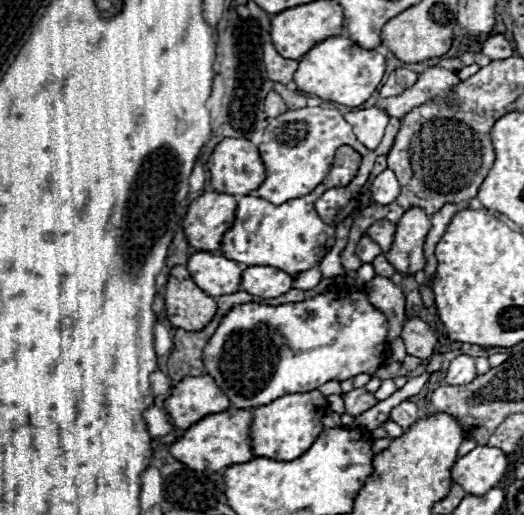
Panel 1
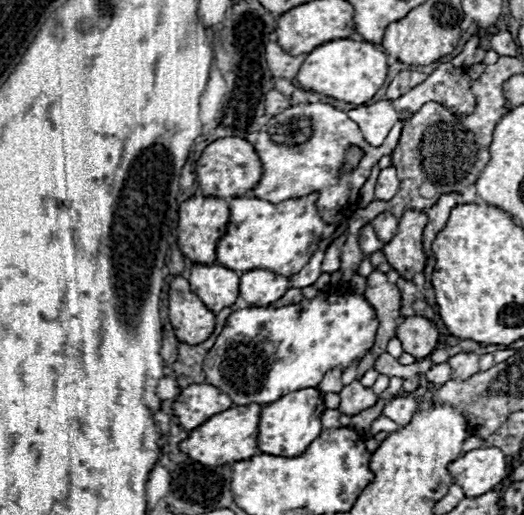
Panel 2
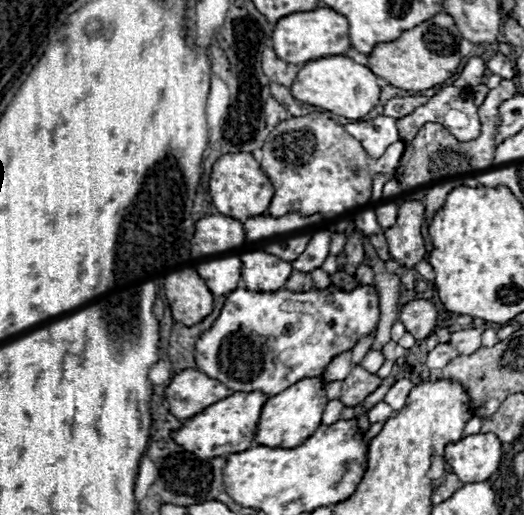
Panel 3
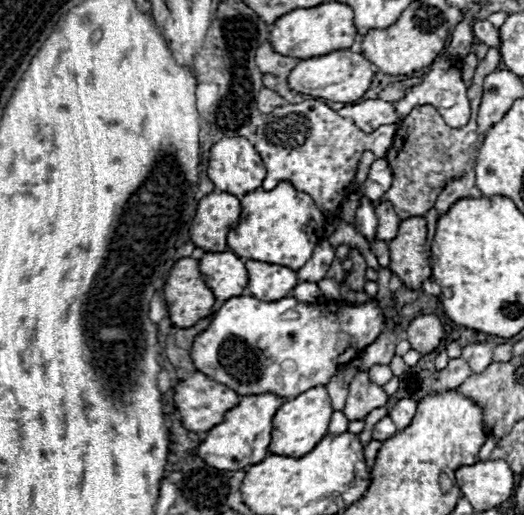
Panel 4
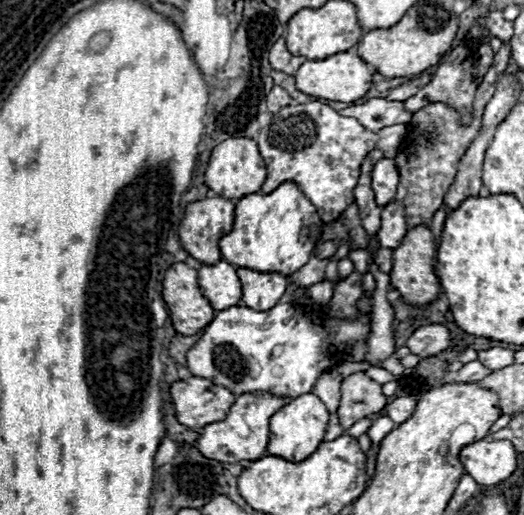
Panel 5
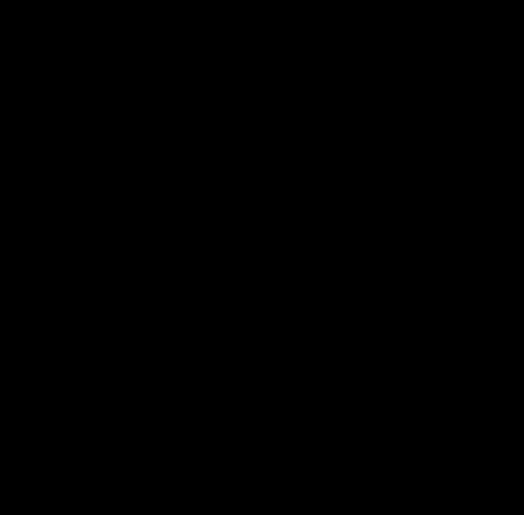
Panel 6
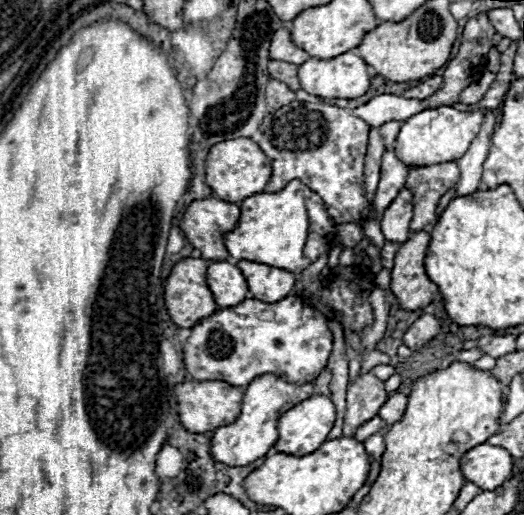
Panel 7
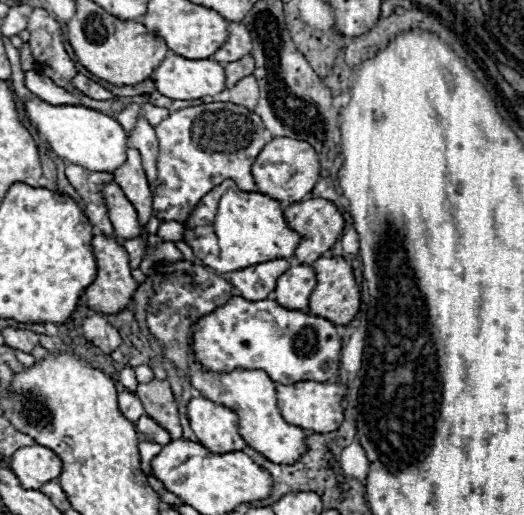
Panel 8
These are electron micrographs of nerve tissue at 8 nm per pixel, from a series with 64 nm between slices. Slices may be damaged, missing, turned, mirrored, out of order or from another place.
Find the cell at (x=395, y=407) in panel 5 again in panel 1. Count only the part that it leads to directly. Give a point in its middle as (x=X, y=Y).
(x=406, y=415)

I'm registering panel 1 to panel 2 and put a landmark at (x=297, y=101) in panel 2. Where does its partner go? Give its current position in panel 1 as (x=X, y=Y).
(x=295, y=102)

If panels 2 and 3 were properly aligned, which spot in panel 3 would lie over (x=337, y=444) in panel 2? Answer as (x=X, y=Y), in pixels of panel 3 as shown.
(x=335, y=435)

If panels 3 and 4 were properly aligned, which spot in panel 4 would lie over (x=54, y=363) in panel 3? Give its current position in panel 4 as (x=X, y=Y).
(x=52, y=384)

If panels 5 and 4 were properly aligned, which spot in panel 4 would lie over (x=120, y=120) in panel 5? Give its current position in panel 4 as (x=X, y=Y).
(x=122, y=123)

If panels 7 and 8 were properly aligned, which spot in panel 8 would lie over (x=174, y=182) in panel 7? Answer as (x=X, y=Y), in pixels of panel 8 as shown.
(x=349, y=182)

